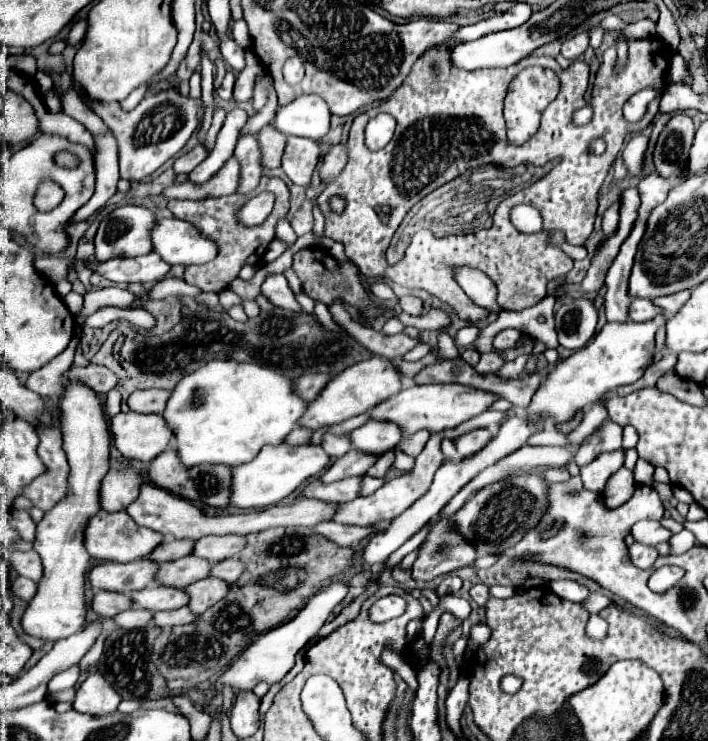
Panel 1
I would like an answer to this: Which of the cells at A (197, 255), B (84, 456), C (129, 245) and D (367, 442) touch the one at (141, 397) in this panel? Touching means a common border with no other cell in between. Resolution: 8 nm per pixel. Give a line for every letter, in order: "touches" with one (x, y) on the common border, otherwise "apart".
A: apart
B: apart
C: apart
D: apart

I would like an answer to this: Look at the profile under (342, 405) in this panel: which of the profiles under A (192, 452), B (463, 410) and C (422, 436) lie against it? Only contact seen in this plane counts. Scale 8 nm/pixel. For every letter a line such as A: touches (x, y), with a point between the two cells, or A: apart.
A: touches (301, 414)
B: touches (382, 400)
C: apart

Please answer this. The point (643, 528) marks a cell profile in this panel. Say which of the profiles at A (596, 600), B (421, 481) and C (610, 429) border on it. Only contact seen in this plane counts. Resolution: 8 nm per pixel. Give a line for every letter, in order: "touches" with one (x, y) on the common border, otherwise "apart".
A: apart
B: apart
C: apart

